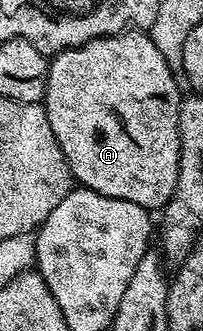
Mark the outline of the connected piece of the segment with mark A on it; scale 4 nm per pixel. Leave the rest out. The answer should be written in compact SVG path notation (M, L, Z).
M146 31L97 37L53 54L46 71L44 104L52 135L56 135L60 151L64 151L71 178L83 189L136 203L148 211L165 209L174 194L180 159L178 116L184 93L178 90L178 81L168 67L168 59L160 55L160 47Z

